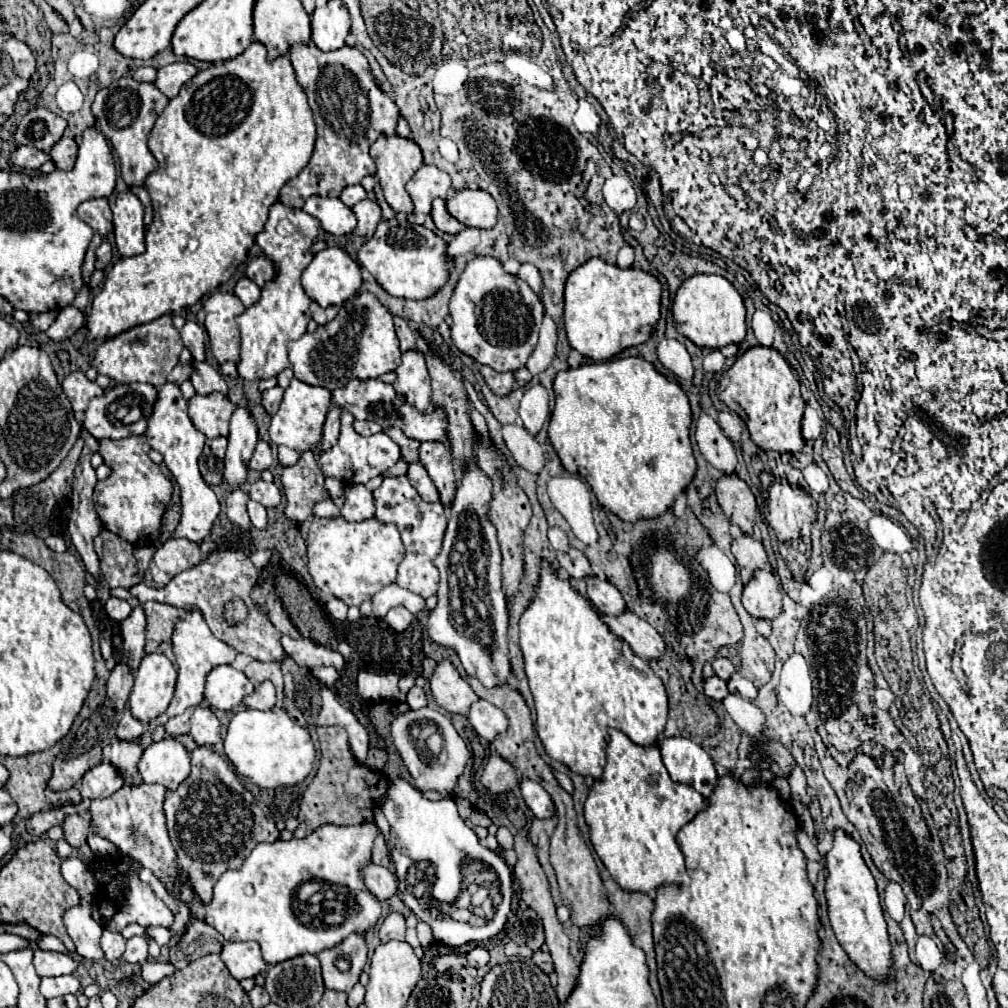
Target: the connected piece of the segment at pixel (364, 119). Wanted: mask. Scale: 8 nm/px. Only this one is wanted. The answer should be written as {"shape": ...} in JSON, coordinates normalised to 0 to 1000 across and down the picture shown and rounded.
{"shape":[[[299,44],[299,46],[289,48],[287,60],[293,67],[297,85],[301,87],[301,91],[307,97],[307,105],[311,109],[313,123],[314,123],[314,141],[313,141],[313,149],[311,149],[305,165],[295,173],[295,177],[289,177],[279,187],[277,198],[285,204],[301,206],[303,198],[311,192],[336,194],[342,185],[356,183],[364,173],[370,173],[372,161],[366,155],[366,145],[376,137],[376,133],[390,133],[392,131],[394,117],[398,111],[392,105],[392,101],[372,83],[372,77],[366,69],[366,62],[354,48],[340,46],[330,52],[318,52],[318,50],[314,50],[313,44]]]}

